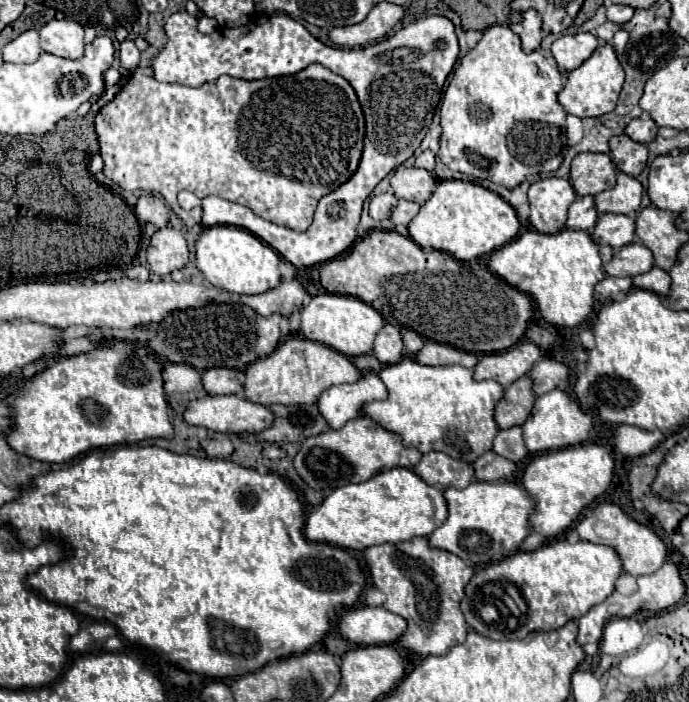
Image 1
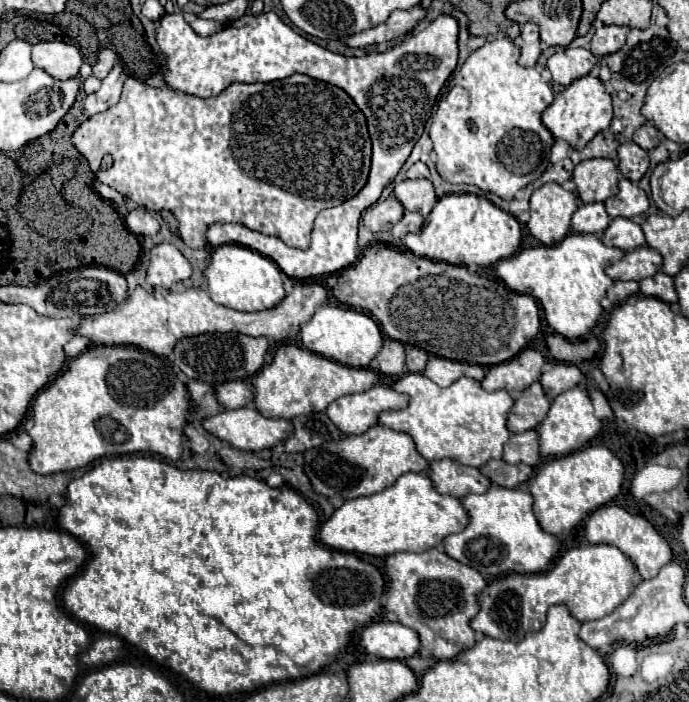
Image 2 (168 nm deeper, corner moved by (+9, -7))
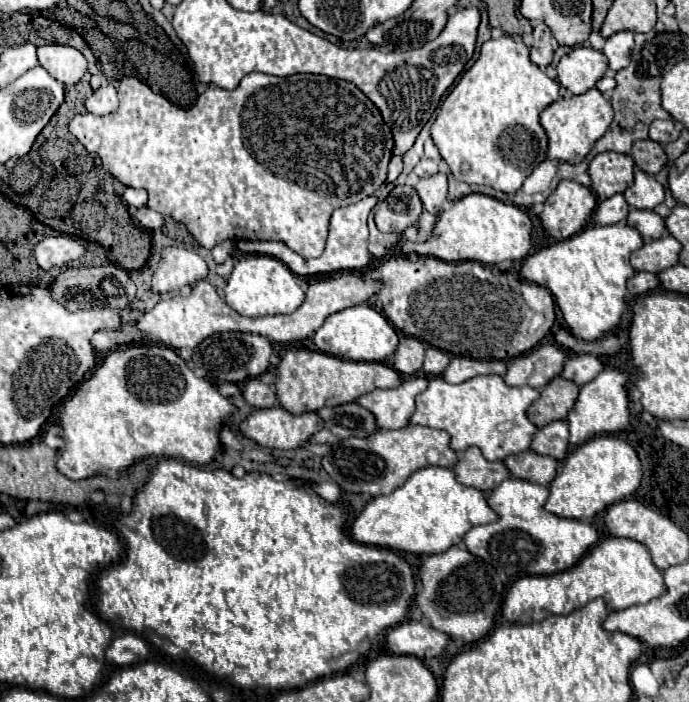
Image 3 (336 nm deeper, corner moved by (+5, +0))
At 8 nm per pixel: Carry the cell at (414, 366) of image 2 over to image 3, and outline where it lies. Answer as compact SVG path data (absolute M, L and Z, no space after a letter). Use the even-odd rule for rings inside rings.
M429 347L427 353L425 353L425 363L423 363L423 371L427 375L441 375L447 365L451 361L451 355L447 355L445 351L441 349L435 349L435 347Z

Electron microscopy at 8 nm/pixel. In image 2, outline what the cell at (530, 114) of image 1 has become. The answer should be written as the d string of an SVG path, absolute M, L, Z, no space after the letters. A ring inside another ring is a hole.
M509 38L489 40L467 58L467 62L449 80L445 94L439 96L429 136L437 156L437 172L445 182L475 184L485 192L511 200L517 190L537 180L551 164L549 154L555 138L541 122L541 114L553 102L553 90L541 80L537 68L519 66L517 58L519 48Z

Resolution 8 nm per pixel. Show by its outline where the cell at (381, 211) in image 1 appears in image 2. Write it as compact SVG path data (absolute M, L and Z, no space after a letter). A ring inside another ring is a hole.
M387 198L383 202L375 202L373 206L369 206L363 212L363 222L365 222L367 230L379 232L379 230L399 222L401 216L403 216L403 206L395 198Z

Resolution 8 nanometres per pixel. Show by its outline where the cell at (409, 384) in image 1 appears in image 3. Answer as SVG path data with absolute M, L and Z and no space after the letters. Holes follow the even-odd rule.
M479 375L461 385L451 385L443 377L429 377L429 387L417 397L417 411L411 421L447 431L455 451L479 447L487 461L503 461L531 447L539 429L527 419L527 409L535 399L539 399L535 387L509 387L499 375Z

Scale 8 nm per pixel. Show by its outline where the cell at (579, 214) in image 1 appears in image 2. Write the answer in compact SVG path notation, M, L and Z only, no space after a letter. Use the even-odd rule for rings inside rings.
M603 202L581 204L571 218L571 230L573 232L601 234L609 226L609 222L611 222L611 218L607 216Z

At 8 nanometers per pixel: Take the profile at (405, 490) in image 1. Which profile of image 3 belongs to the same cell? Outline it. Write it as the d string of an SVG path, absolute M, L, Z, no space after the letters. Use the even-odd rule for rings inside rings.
M425 467L415 471L407 483L391 495L381 495L369 501L355 519L351 537L359 543L379 545L393 551L437 555L459 545L471 527L493 523L497 519L499 517L489 507L485 493L459 483L453 469Z

